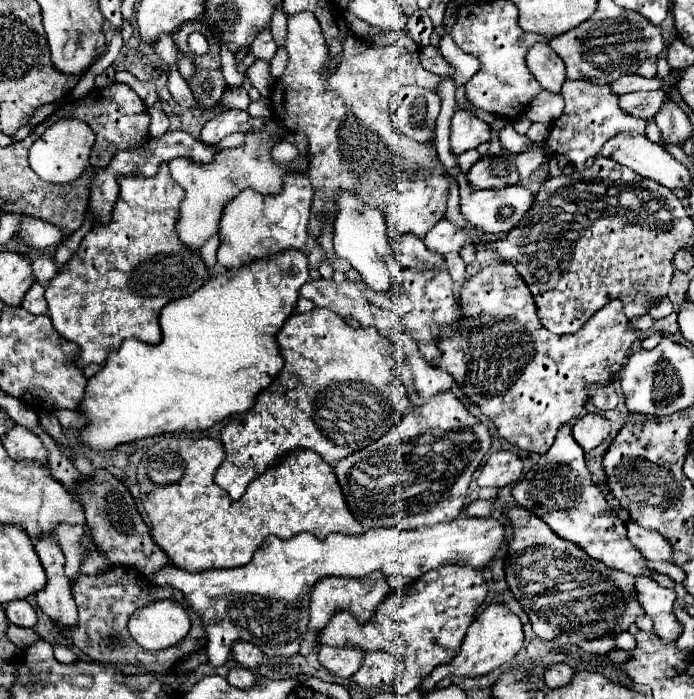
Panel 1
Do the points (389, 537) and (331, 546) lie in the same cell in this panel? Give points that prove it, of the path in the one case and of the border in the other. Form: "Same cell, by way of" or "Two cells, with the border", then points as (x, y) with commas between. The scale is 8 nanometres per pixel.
Same cell, by way of (360, 546)

